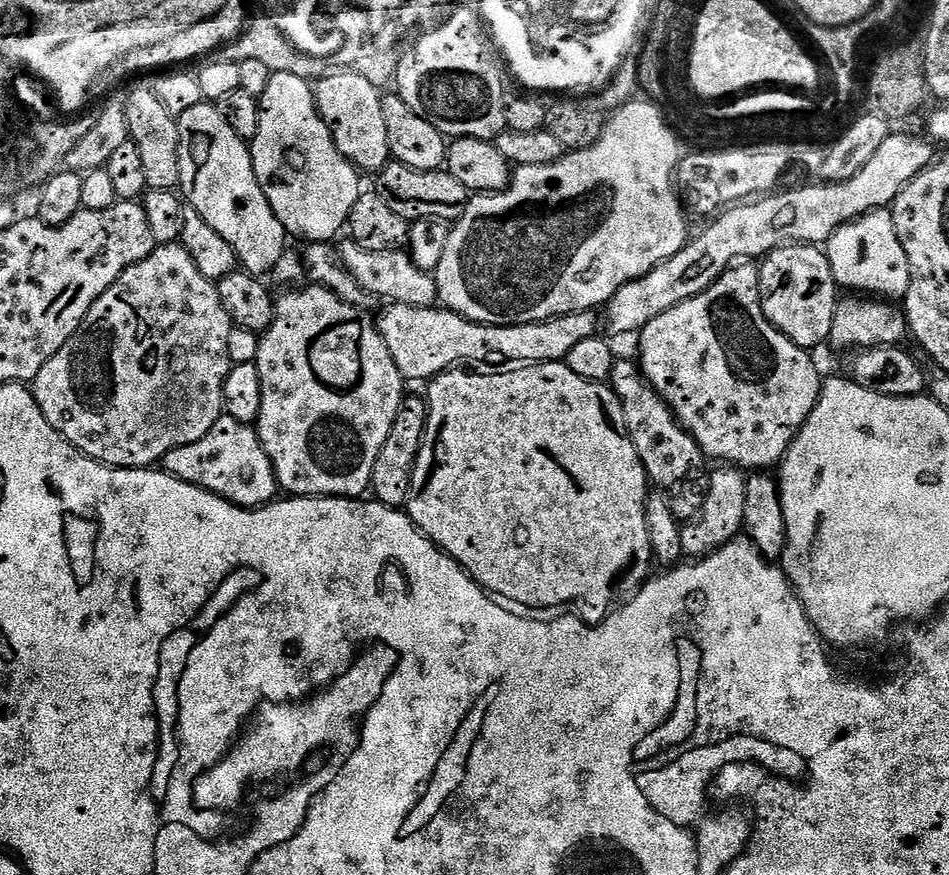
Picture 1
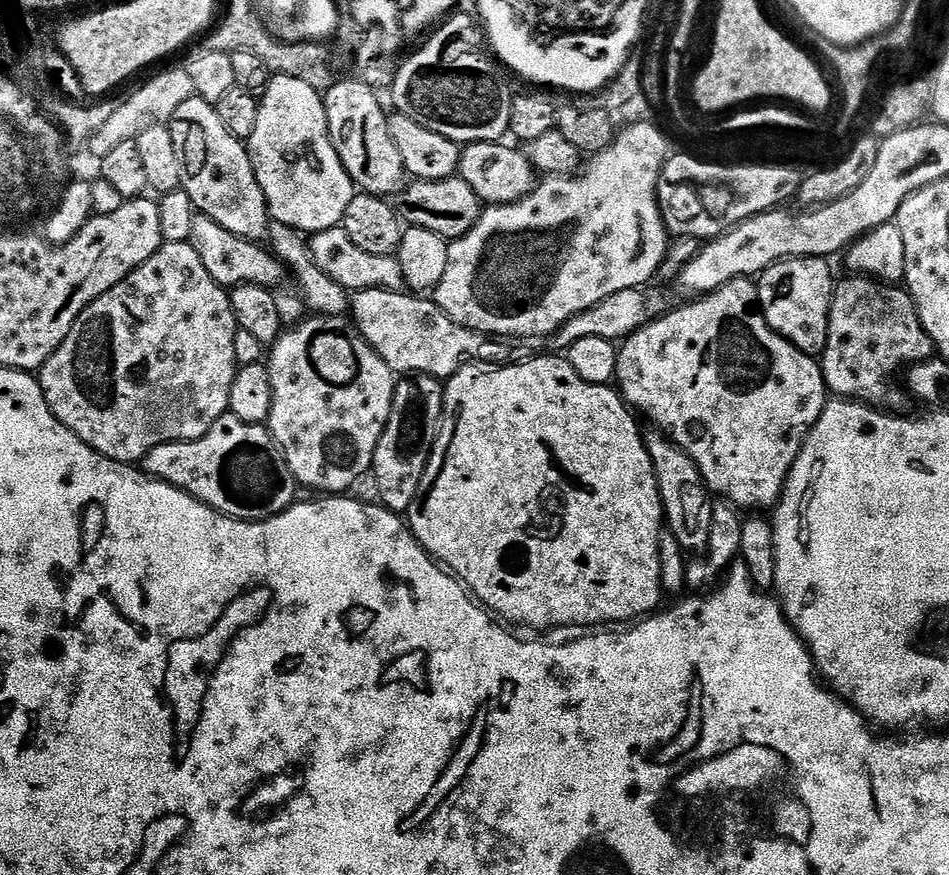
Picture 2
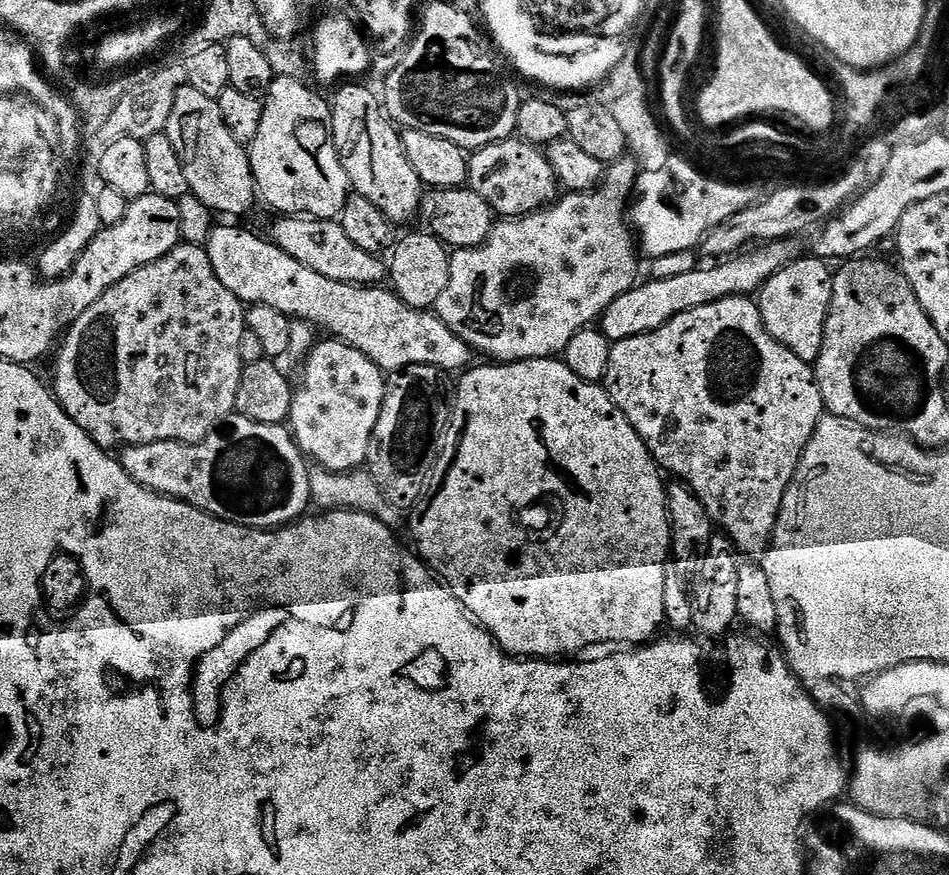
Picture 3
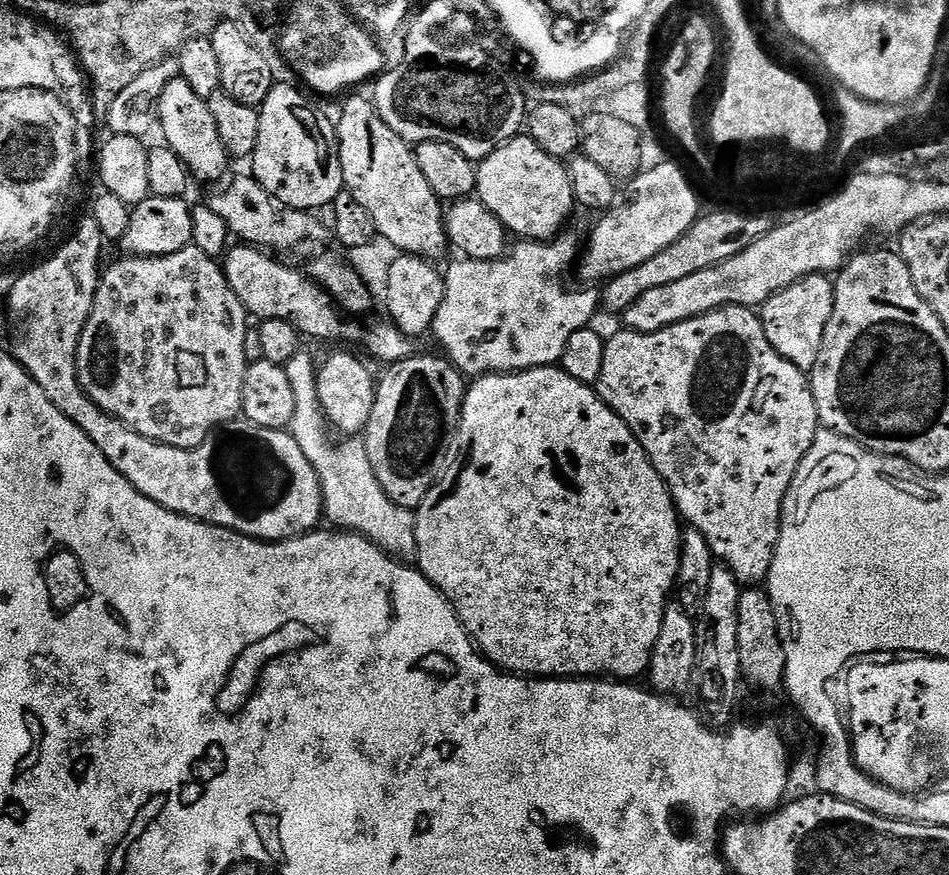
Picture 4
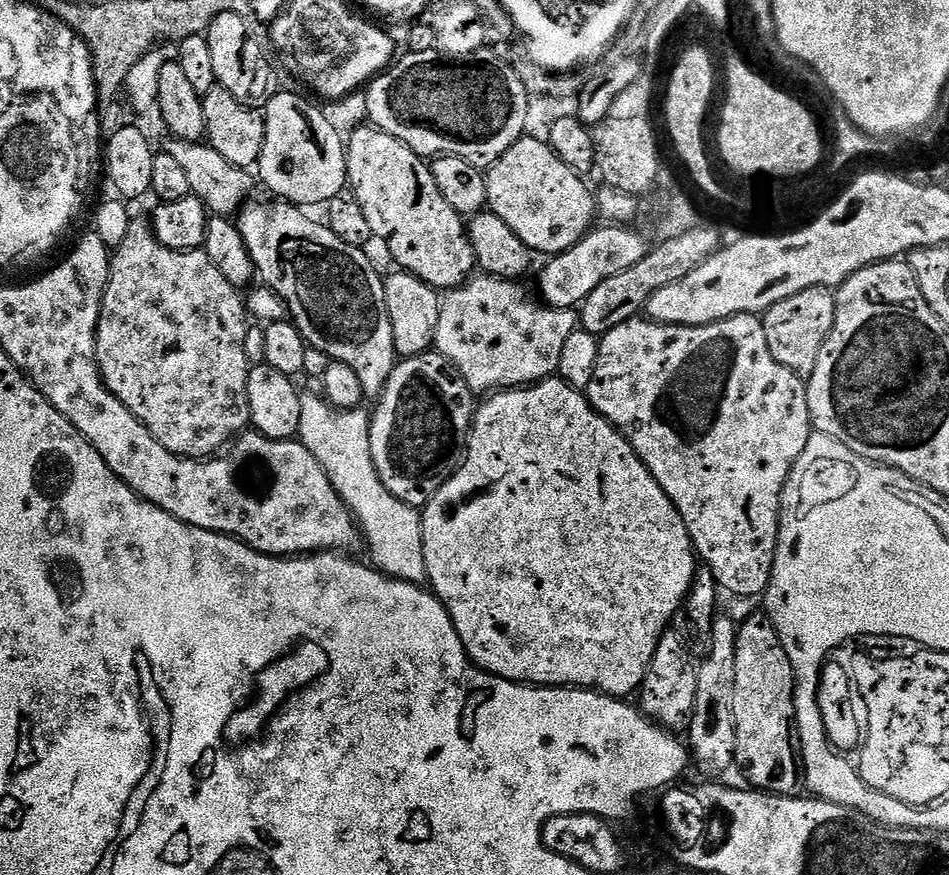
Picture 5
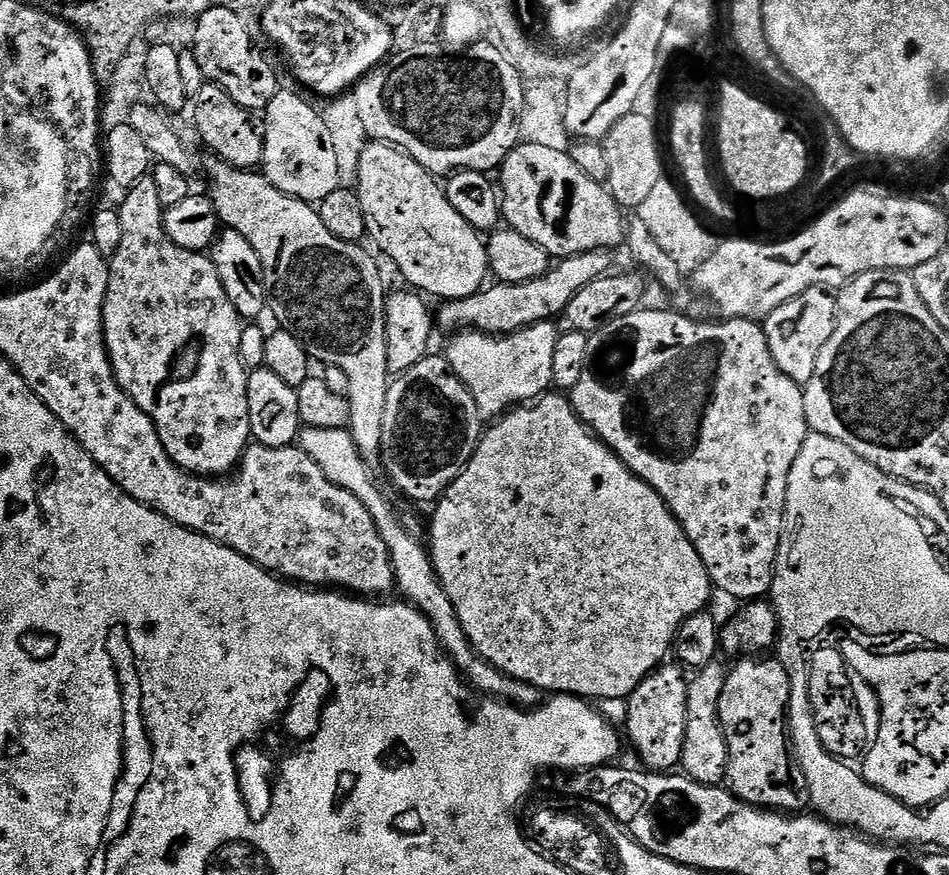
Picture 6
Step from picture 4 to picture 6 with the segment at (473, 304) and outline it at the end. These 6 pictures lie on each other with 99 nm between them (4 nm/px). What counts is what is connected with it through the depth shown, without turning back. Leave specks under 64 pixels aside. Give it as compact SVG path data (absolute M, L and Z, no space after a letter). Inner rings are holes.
M544 320L541 324L532 324L518 332L509 332L506 336L490 336L487 332L475 330L460 330L453 336L456 337L449 342L446 355L454 374L464 383L466 390L470 390L474 406L478 406L481 421L495 422L513 408L539 400L553 387L554 346L558 346L560 337L557 325L553 321Z

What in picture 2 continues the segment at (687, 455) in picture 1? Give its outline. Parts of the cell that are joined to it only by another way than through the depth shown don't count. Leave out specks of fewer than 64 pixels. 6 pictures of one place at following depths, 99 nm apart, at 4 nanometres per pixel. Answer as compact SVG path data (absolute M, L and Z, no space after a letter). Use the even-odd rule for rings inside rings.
M649 431L645 435L644 446L650 456L653 472L658 482L658 494L664 507L664 520L666 528L673 538L676 539L681 549L696 552L703 549L708 543L712 522L713 501L710 499L707 484L704 483L702 474L695 462L677 447L672 440L668 439L663 432Z

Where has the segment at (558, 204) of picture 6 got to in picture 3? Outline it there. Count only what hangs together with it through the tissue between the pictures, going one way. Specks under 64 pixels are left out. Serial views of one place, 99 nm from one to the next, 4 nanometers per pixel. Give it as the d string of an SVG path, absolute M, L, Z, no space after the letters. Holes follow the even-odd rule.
M521 138L499 140L475 149L468 157L468 183L500 218L519 218L537 212L557 199L556 175L547 155Z

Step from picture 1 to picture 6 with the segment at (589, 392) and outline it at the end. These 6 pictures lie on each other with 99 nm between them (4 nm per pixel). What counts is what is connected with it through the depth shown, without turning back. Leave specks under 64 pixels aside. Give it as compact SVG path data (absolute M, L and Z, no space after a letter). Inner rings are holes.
M545 394L539 400L529 403L527 406L517 406L511 412L500 417L491 425L492 428L483 433L480 438L480 444L476 447L476 453L472 456L472 461L464 467L464 472L440 497L435 505L436 513L432 516L432 544L430 540L430 555L432 564L436 568L438 578L442 582L442 586L446 590L446 594L450 598L450 602L454 602L454 610L458 614L458 622L462 622L462 630L466 630L466 638L469 644L480 653L484 660L491 662L500 672L505 672L514 680L520 680L523 684L531 684L537 690L552 692L548 694L567 694L569 696L578 696L589 702L603 702L605 700L622 700L631 696L632 691L641 684L650 673L656 671L669 659L670 653L673 651L676 635L681 626L686 622L686 618L690 618L694 614L705 611L709 607L708 599L714 593L714 585L712 579L708 576L708 567L702 562L702 558L698 554L698 550L694 550L694 546L690 542L690 538L686 538L686 534L682 530L682 526L672 517L672 511L666 506L666 502L660 497L653 488L646 482L642 482L642 478L638 478L629 470L613 454L605 444L593 434L586 425L578 418L578 414L572 408L572 401L567 395L556 394L560 396L552 396L553 394Z

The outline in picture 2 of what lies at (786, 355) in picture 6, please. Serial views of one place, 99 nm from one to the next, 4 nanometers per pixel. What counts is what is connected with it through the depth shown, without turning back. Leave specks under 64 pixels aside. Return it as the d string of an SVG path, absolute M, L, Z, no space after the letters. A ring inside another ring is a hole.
M798 256L780 260L761 272L756 284L758 311L764 321L786 342L809 354L823 353L828 333L828 311L832 305L834 279L827 259Z

